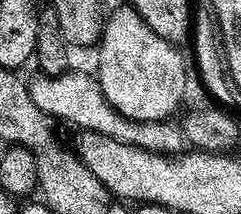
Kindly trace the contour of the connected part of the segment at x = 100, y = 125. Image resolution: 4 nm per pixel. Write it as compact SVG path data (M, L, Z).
M65 69L59 75L47 75L45 73L37 74L36 80L28 83L28 91L32 95L34 105L38 105L38 109L42 109L47 115L52 116L53 120L60 121L65 119L68 123L80 127L81 132L93 131L99 135L109 135L111 139L117 139L123 143L133 143L136 147L142 147L147 151L162 151L165 153L179 153L185 150L186 136L179 126L176 127L172 121L161 121L159 123L138 123L135 119L127 119L122 113L118 113L116 108L110 105L110 101L106 101L106 97L102 93L100 84L95 74L87 75L84 71L72 71L73 69Z

